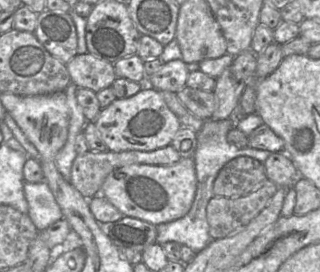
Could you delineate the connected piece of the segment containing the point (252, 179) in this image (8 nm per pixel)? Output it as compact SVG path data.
M247 156L228 161L218 172L213 185L214 196L241 197L266 180L263 163Z

